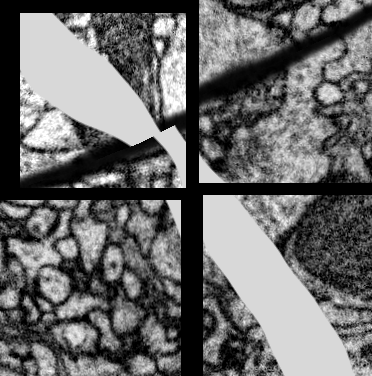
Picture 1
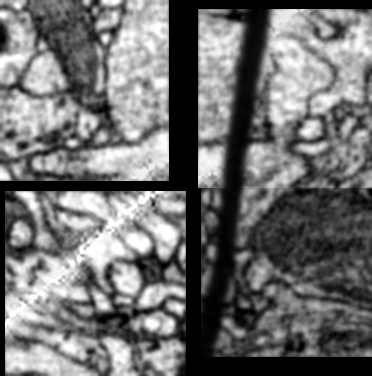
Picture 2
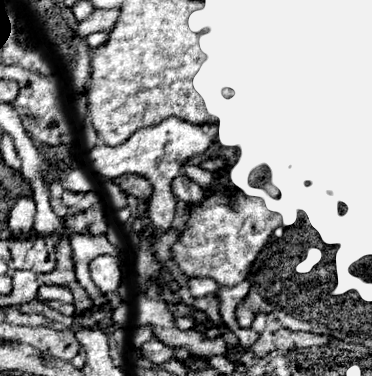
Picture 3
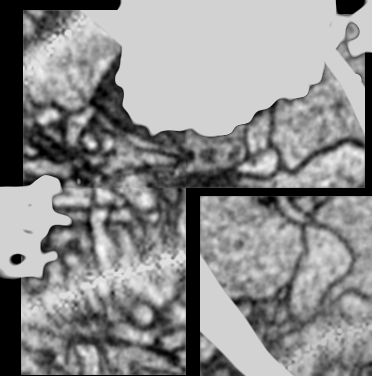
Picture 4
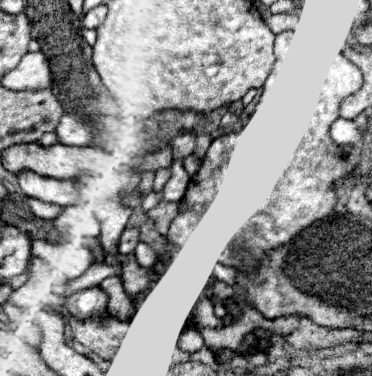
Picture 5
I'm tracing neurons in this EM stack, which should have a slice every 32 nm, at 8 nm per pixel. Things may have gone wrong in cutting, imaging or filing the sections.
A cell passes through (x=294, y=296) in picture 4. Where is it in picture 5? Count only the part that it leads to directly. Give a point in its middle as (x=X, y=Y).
(x=279, y=196)

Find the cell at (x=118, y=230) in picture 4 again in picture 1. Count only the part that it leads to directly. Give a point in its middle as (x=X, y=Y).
(x=93, y=236)

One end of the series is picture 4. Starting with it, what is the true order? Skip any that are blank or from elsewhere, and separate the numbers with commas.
4, 3, 2, 1, 5

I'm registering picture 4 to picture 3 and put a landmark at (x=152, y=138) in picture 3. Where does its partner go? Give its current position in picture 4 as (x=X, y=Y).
(x=327, y=163)

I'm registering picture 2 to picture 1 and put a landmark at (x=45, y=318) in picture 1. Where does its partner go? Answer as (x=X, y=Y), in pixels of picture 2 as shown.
(x=121, y=312)

